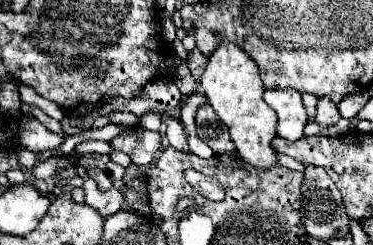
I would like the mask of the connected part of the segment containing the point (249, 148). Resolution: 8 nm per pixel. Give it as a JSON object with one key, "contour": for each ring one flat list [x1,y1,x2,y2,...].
{"contour":[[222,43,208,59,200,85,212,109,228,127,238,157,244,163,250,163,252,167,260,169,270,169,278,165,276,151,270,145,270,141,276,137,276,113,262,99,264,85,254,61,250,61,250,57,246,57,246,53,242,53,234,43]]}

